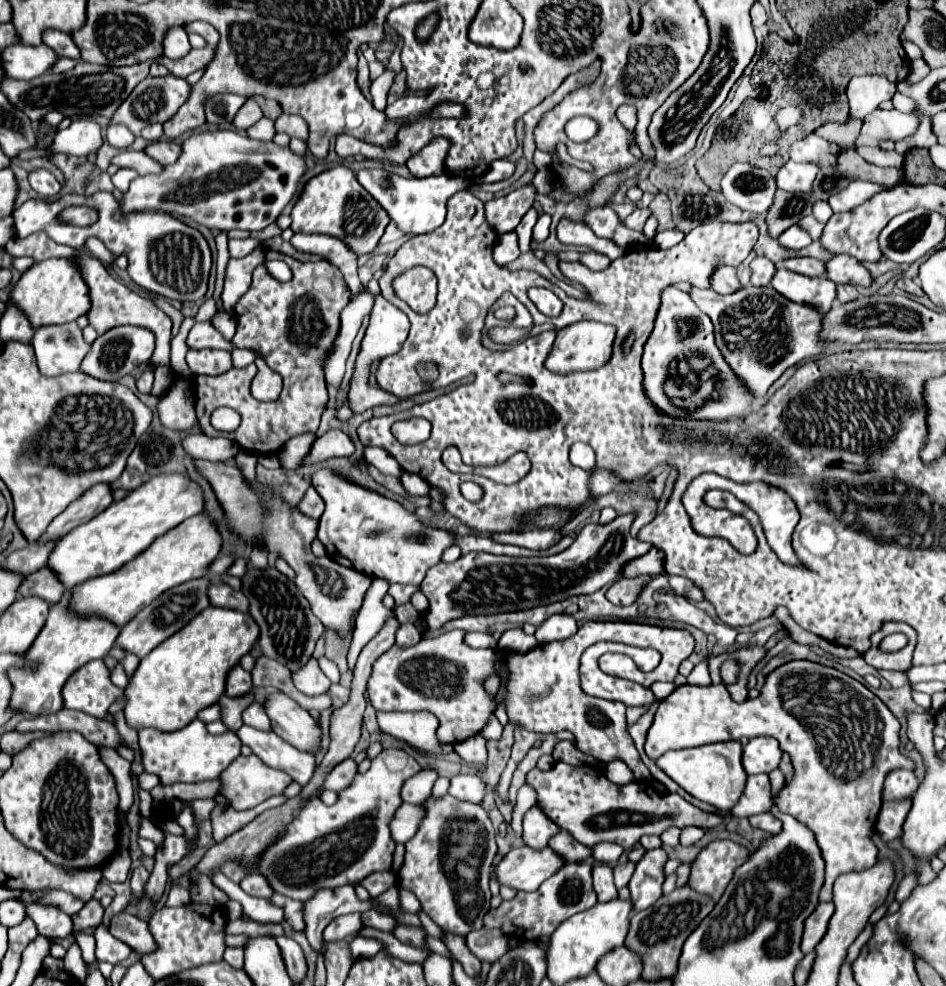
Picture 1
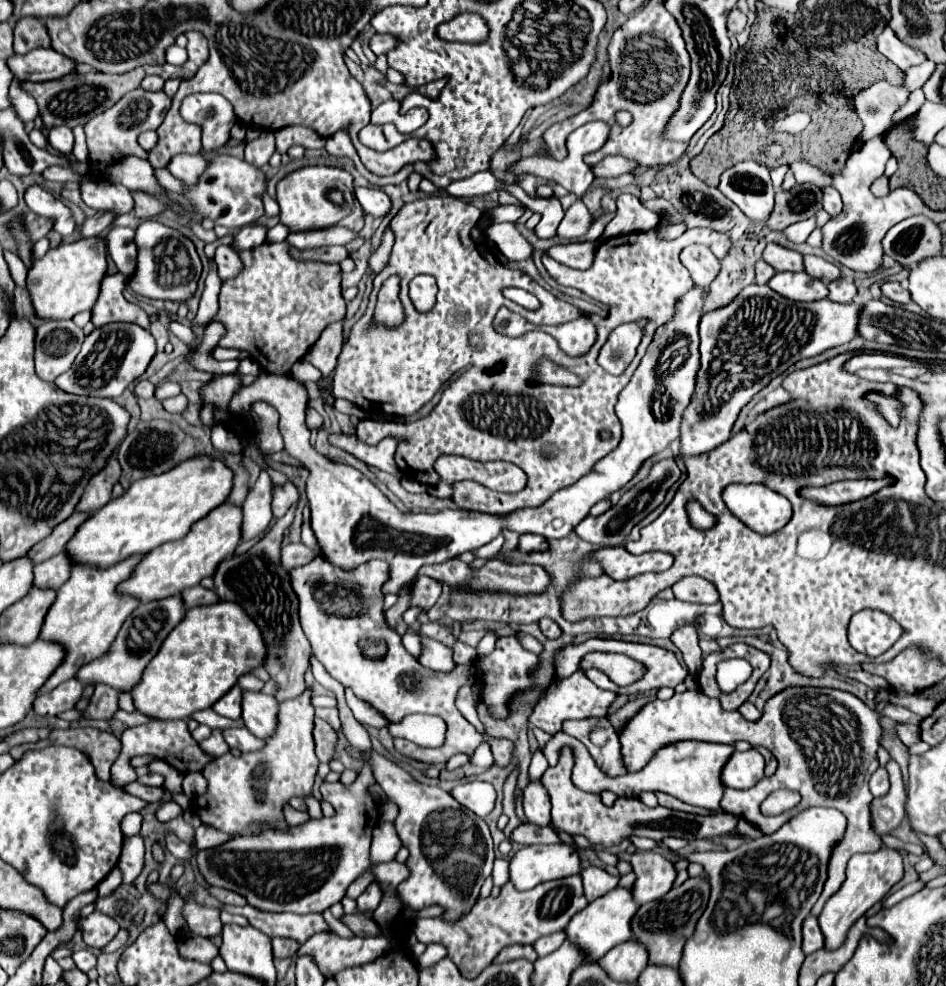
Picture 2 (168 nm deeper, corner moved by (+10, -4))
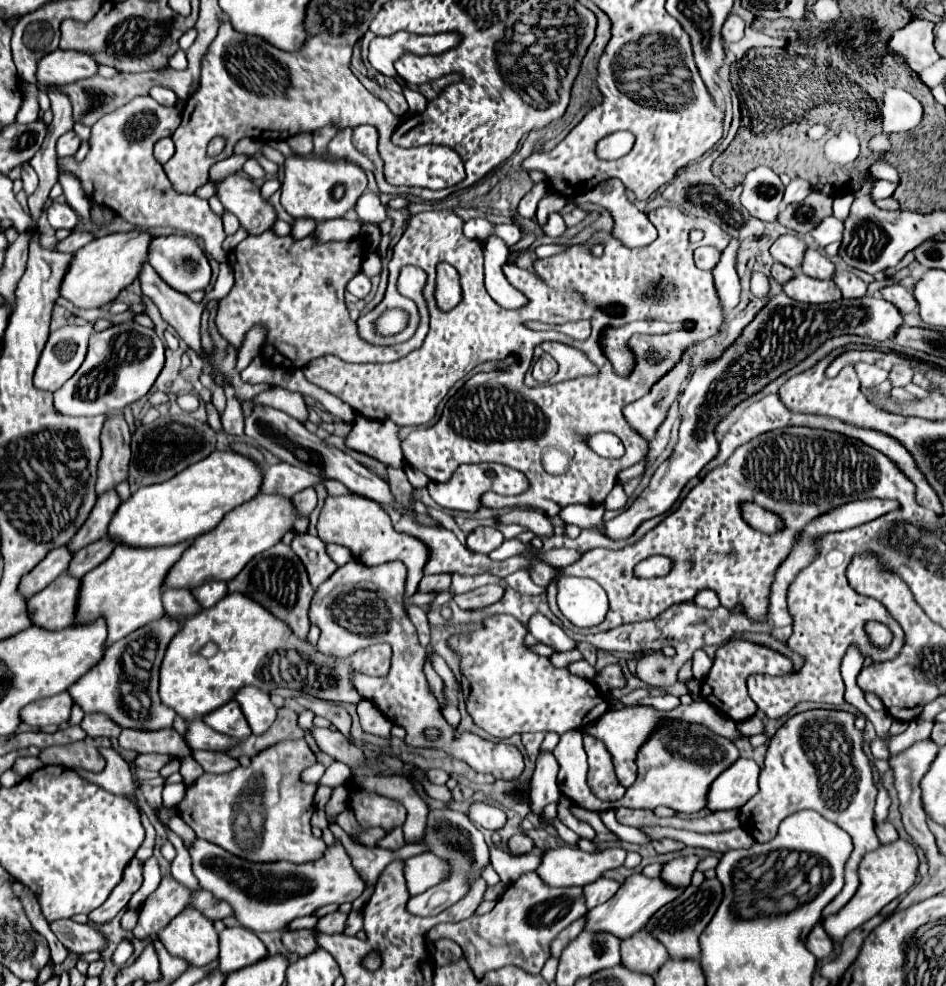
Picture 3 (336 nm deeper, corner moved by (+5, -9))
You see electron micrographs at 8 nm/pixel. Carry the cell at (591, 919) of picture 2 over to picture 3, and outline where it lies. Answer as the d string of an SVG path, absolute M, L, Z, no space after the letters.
M633 874L621 884L621 888L607 902L603 902L587 912L585 930L607 932L607 934L613 934L613 936L625 940L625 938L637 934L647 924L647 920L659 910L659 906L665 906L667 902L677 898L681 892L683 890L671 888L661 878L645 878L643 874Z

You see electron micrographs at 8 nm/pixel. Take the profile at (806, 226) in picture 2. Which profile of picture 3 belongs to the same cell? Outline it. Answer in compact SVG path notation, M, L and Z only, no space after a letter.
M829 216L815 230L811 230L811 236L817 242L817 246L823 248L825 244L839 242L841 240L841 232L843 232L843 222L833 218L833 216Z

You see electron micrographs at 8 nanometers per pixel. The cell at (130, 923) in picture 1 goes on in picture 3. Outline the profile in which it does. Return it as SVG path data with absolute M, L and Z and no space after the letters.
M55 920L51 922L55 936L67 946L69 952L101 952L107 948L107 936L91 924L77 924L73 920Z

